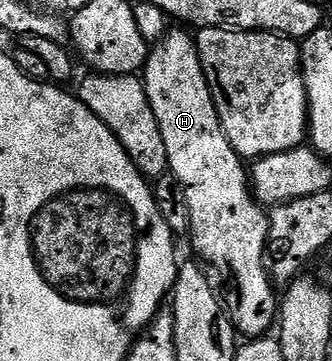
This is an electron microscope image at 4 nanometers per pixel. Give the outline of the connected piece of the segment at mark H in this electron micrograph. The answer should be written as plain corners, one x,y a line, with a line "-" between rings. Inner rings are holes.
169,28
160,38
148,54
148,61
142,70
142,82
154,118
157,119
158,131
162,133
162,140
166,145
171,176
178,179
186,195
186,207
190,207
190,238
192,237
192,245
196,248
195,256
215,274
218,281
220,276
224,308
228,310
228,317
237,334
244,339
265,336
271,330
268,328
271,325
273,328
278,321
278,291
266,264
268,213
265,206
252,194
250,173
245,162
234,151
230,139
226,139
222,131
212,92
202,71
200,50
196,47
195,36
187,28

